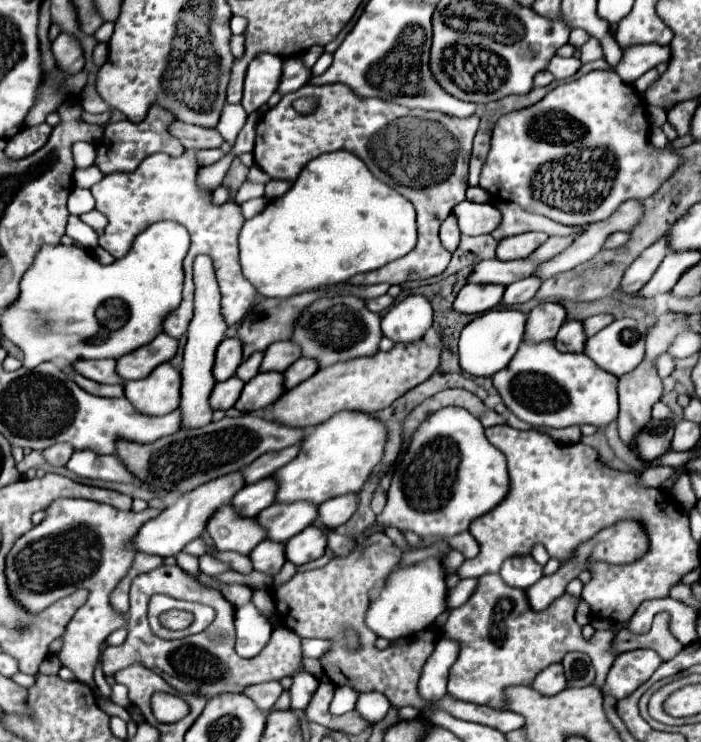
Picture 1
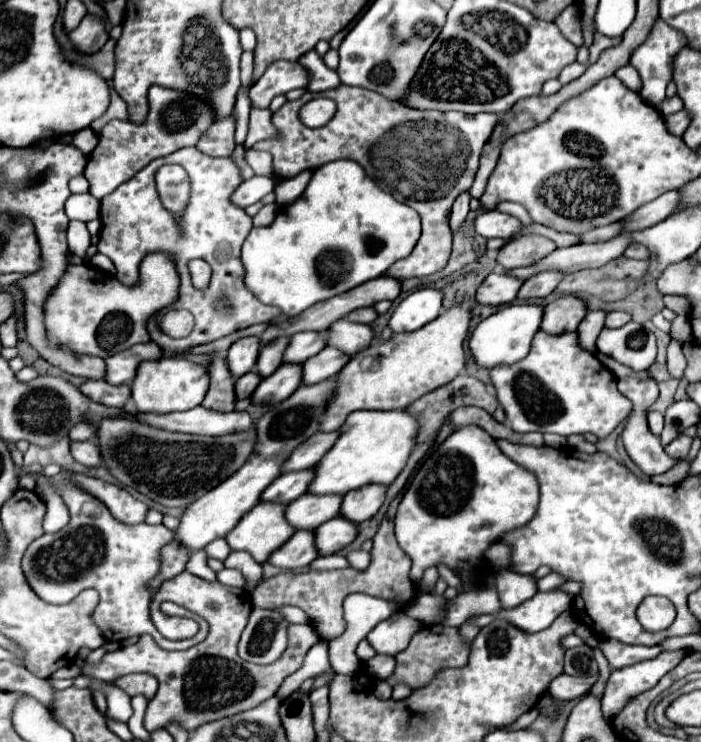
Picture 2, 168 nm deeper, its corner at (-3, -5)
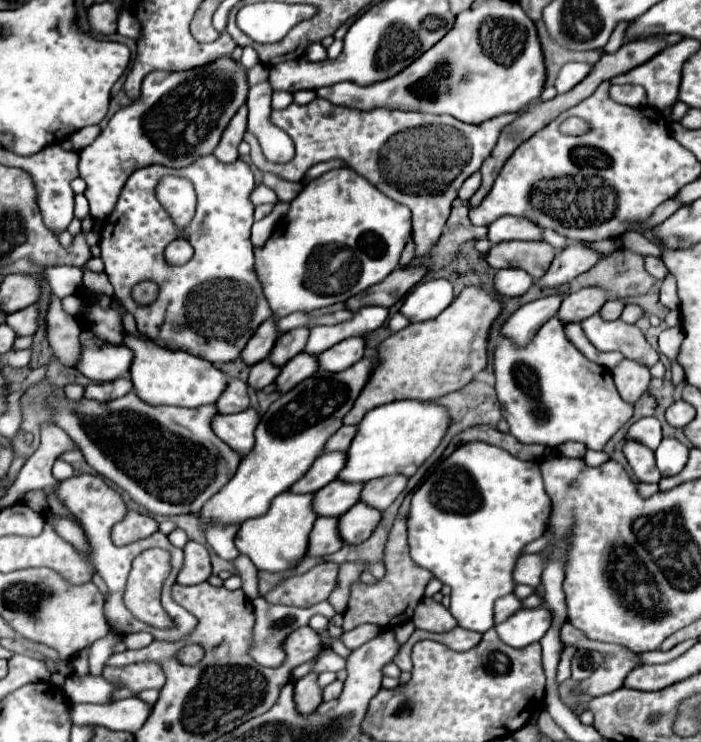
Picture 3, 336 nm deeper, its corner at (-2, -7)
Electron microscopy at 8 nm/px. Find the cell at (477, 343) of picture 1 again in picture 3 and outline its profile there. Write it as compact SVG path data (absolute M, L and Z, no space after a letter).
M548 295L520 307L502 327L502 337L510 337L516 345L526 345L538 333L542 323L554 317L564 295Z

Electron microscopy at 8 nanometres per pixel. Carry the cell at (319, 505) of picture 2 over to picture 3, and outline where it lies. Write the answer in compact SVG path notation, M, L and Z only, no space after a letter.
M336 479L316 493L314 511L322 517L340 517L360 501L362 487L364 483L348 483Z

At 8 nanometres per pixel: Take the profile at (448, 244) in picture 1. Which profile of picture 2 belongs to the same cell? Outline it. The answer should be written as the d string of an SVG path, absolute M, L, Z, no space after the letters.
M461 193L461 195L455 199L455 203L453 203L451 221L449 221L449 227L451 227L451 231L453 231L453 233L461 229L463 221L465 221L465 219L467 219L467 215L469 215L469 199L471 199L471 195L469 195L469 193Z

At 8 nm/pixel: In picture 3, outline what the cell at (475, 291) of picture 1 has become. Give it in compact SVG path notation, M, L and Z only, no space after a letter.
M500 269L496 273L496 291L500 295L506 295L506 297L518 297L518 295L524 295L528 291L528 287L532 285L532 277L526 273L526 271L520 271L520 269Z

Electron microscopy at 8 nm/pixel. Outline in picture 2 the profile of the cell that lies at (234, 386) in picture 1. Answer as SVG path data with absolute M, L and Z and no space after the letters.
M255 371L239 377L237 383L235 383L235 395L237 395L237 399L247 399L247 397L251 397L251 393L253 393L255 387L259 385L259 381L261 381L261 377L259 377Z

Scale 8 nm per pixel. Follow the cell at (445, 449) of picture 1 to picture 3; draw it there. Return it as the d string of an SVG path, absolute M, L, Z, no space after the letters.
M468 443L458 447L448 459L440 461L420 489L412 497L408 515L408 541L412 559L434 573L444 585L452 587L450 613L460 627L486 633L494 621L494 601L514 591L512 571L522 549L544 535L552 513L552 501L544 491L540 465L536 461L520 461L508 451L486 445Z

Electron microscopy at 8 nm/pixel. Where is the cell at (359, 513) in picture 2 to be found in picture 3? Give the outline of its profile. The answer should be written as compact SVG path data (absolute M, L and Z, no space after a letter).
M388 475L388 477L372 479L362 489L362 501L366 501L366 503L378 507L380 511L384 511L404 491L406 483L408 483L406 475Z

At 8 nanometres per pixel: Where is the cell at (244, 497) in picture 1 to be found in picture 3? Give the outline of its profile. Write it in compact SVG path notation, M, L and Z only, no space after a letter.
M342 451L322 453L314 461L314 465L310 467L310 471L290 491L294 491L294 493L316 493L326 483L330 483L330 481L334 481L338 477L338 473L344 469L346 461L348 461L348 457Z

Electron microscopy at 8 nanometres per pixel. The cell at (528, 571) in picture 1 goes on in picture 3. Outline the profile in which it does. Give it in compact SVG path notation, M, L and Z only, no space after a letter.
M510 593L510 595L506 595L506 597L500 597L500 599L494 603L494 625L506 621L506 619L508 619L510 615L514 615L520 607L522 607L522 603L520 603L520 599L518 599L514 593Z

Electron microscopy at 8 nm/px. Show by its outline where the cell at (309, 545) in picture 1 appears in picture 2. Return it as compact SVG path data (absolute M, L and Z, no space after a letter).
M333 517L329 523L323 523L315 529L315 549L319 557L333 555L347 547L357 535L357 525L349 523L343 517Z

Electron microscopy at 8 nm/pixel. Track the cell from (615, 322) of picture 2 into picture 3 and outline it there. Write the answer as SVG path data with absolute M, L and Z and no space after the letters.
M626 305L624 307L624 311L622 311L622 315L620 315L620 319L622 321L626 321L626 323L636 323L640 317L644 315L644 309L642 307L638 307L638 305Z

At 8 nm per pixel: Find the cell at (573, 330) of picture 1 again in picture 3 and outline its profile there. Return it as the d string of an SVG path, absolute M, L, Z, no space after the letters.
M610 299L610 301L606 301L604 303L604 307L602 307L602 317L604 319L608 319L608 321L614 321L614 319L618 319L620 317L620 313L622 313L622 309L624 309L624 301L620 301L620 299Z

